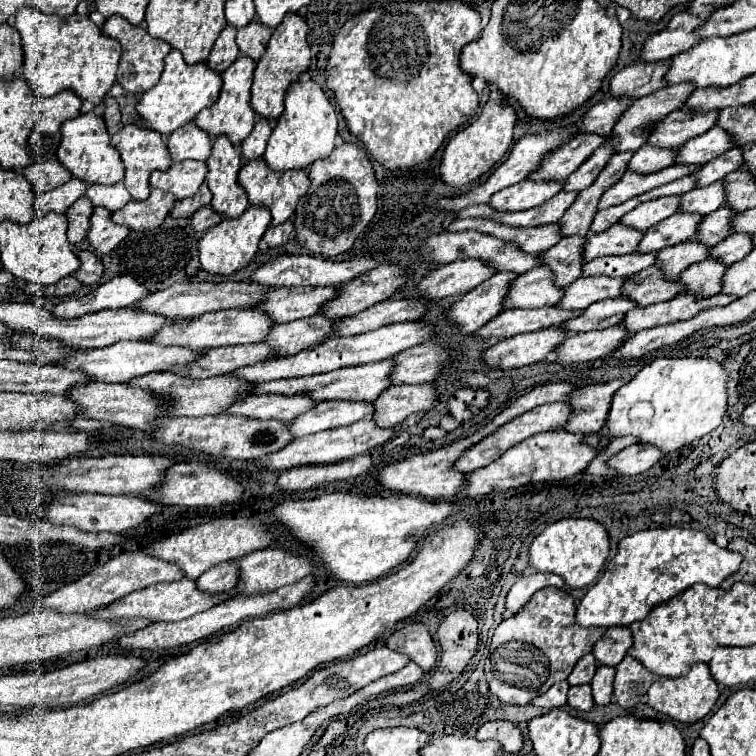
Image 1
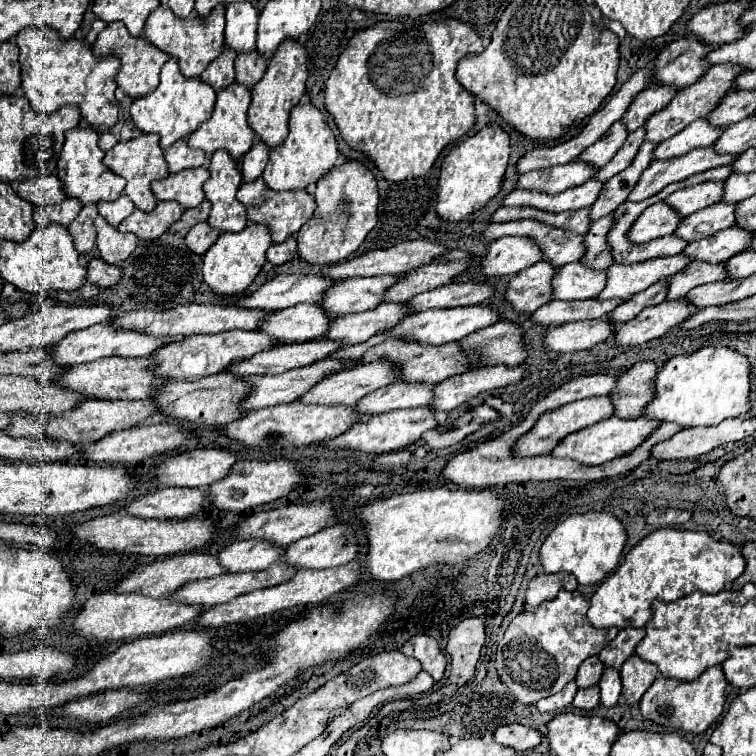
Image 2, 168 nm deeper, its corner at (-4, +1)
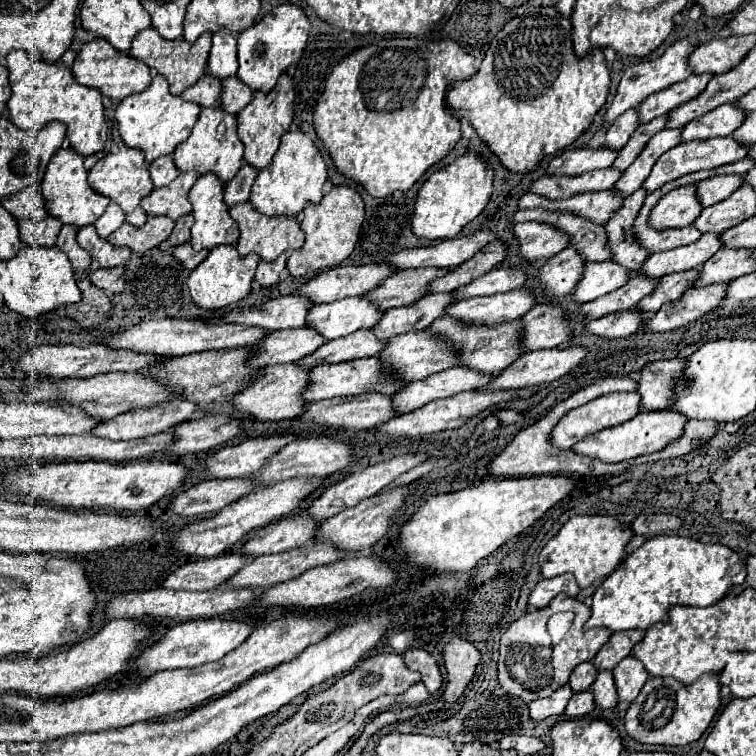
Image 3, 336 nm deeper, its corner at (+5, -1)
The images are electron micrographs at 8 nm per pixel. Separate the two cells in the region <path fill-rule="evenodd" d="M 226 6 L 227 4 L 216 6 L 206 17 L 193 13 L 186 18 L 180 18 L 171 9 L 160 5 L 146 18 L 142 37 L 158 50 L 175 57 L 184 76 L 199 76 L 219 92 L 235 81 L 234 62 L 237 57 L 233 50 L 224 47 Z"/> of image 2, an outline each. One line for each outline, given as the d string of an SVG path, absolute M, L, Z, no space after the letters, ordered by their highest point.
M227 4L216 6L206 17L193 13L186 18L180 18L175 16L171 9L160 5L146 18L142 37L155 45L158 50L175 57L184 76L200 76L209 63L220 56L224 47L226 6Z
M223 47L220 56L214 58L199 77L212 85L216 92L227 88L227 85L235 81L236 57L237 54L233 50Z

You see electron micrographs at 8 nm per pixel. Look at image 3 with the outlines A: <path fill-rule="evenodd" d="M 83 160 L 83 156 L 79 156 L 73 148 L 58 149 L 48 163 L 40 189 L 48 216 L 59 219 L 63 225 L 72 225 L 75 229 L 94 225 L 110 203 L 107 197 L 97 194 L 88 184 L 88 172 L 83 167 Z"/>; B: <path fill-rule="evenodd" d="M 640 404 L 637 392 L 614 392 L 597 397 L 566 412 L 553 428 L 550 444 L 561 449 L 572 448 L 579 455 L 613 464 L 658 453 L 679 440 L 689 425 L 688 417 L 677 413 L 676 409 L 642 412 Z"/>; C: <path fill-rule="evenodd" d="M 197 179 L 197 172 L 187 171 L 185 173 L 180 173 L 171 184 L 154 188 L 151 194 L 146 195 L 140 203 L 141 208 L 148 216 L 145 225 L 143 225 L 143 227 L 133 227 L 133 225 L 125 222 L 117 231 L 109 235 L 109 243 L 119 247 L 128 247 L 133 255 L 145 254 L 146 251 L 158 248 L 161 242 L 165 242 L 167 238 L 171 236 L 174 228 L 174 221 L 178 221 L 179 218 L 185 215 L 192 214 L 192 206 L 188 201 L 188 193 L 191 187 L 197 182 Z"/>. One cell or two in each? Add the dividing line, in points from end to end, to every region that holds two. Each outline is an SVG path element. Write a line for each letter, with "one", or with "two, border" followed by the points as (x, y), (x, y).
A: one
B: two, border (642, 412), (617, 426), (610, 426), (588, 434), (572, 448)
C: two, border (148, 216), (163, 215), (173, 221)

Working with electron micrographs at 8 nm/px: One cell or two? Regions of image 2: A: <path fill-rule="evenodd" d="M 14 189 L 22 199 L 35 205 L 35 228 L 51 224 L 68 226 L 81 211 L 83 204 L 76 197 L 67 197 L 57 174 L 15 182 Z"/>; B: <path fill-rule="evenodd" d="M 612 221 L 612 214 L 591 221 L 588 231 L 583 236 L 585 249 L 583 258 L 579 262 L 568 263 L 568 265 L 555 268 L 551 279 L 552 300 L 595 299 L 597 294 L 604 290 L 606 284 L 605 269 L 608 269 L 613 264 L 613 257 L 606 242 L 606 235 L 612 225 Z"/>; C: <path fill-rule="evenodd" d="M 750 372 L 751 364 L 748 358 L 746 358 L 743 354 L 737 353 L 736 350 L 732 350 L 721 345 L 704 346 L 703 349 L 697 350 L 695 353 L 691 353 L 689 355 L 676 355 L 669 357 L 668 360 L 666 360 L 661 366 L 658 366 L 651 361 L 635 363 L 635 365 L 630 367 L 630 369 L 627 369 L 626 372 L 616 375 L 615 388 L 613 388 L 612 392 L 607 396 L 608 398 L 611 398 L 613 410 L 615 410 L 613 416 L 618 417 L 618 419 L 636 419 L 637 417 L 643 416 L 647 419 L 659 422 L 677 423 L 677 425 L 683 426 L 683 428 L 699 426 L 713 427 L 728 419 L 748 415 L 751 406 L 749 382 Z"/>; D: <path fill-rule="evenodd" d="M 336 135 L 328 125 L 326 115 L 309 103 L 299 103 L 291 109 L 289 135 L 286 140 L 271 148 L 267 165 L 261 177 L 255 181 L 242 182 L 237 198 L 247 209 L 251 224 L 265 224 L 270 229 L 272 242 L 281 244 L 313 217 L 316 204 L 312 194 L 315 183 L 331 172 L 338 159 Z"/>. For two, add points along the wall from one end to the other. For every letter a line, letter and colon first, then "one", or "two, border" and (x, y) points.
A: two, border (65, 198), (58, 203), (35, 208)
B: two, border (578, 262), (590, 268), (604, 271)
C: two, border (659, 366), (652, 379), (652, 388), (654, 390), (652, 397), (643, 407), (643, 415)
D: two, border (261, 175), (264, 183), (275, 191), (298, 188), (306, 188), (311, 191)

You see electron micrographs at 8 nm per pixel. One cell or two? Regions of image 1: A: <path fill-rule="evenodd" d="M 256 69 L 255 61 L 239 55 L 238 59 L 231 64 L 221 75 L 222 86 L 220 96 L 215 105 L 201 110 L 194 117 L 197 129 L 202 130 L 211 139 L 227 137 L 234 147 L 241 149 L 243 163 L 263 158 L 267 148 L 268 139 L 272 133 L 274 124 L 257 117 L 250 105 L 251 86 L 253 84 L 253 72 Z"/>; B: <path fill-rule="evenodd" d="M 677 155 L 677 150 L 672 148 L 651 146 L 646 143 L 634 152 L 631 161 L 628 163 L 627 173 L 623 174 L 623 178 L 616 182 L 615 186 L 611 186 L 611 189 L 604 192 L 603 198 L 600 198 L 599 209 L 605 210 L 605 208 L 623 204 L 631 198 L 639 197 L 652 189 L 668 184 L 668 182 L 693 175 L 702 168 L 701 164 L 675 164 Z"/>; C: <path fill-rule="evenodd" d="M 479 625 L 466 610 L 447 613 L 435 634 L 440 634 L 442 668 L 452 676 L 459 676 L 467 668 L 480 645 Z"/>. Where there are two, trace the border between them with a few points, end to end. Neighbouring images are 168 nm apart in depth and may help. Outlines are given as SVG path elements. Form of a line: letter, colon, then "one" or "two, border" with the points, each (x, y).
A: two, border (257, 117), (253, 128), (240, 142), (239, 146)
B: two, border (675, 164), (650, 172), (627, 171)
C: one

